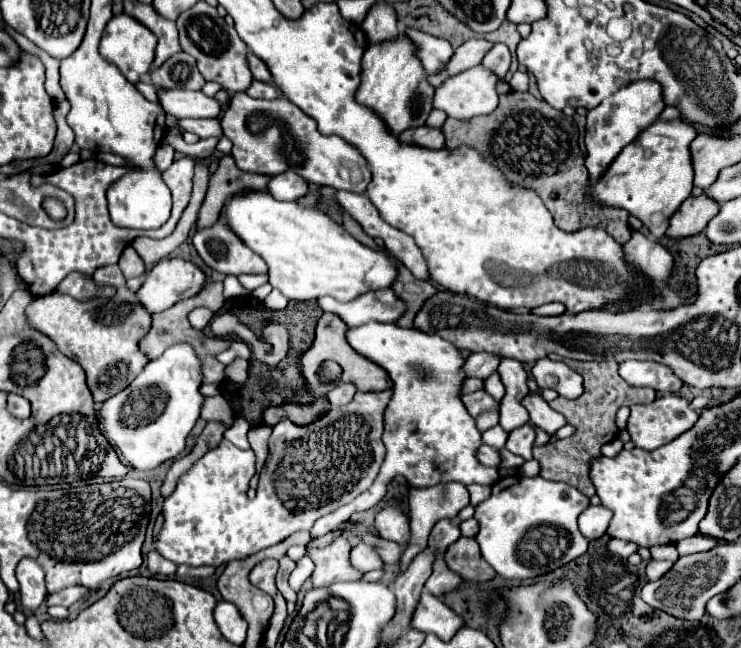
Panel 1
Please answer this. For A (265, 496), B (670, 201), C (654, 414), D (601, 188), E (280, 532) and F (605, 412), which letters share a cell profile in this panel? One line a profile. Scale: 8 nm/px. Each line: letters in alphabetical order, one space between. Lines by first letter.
A E
B D
C
F

